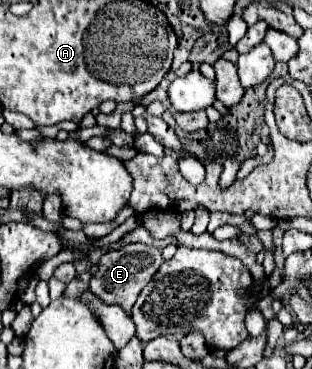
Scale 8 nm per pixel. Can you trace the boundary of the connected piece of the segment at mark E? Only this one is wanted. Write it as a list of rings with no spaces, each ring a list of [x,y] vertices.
[[[136,242],[136,244],[128,244],[120,250],[114,252],[106,252],[100,256],[98,260],[98,272],[90,278],[88,288],[92,294],[96,294],[96,298],[100,298],[104,304],[118,304],[126,314],[130,314],[140,290],[152,280],[152,276],[156,274],[156,270],[162,264],[162,254],[158,248],[152,248],[148,244]]]

